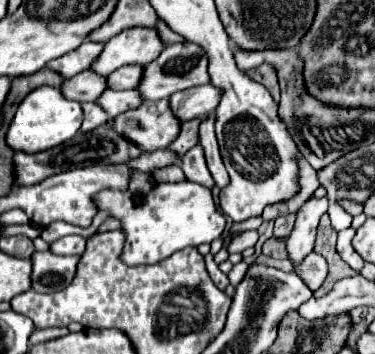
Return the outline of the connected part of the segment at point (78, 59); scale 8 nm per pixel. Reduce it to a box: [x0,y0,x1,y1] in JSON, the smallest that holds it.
[49,42,103,78]

